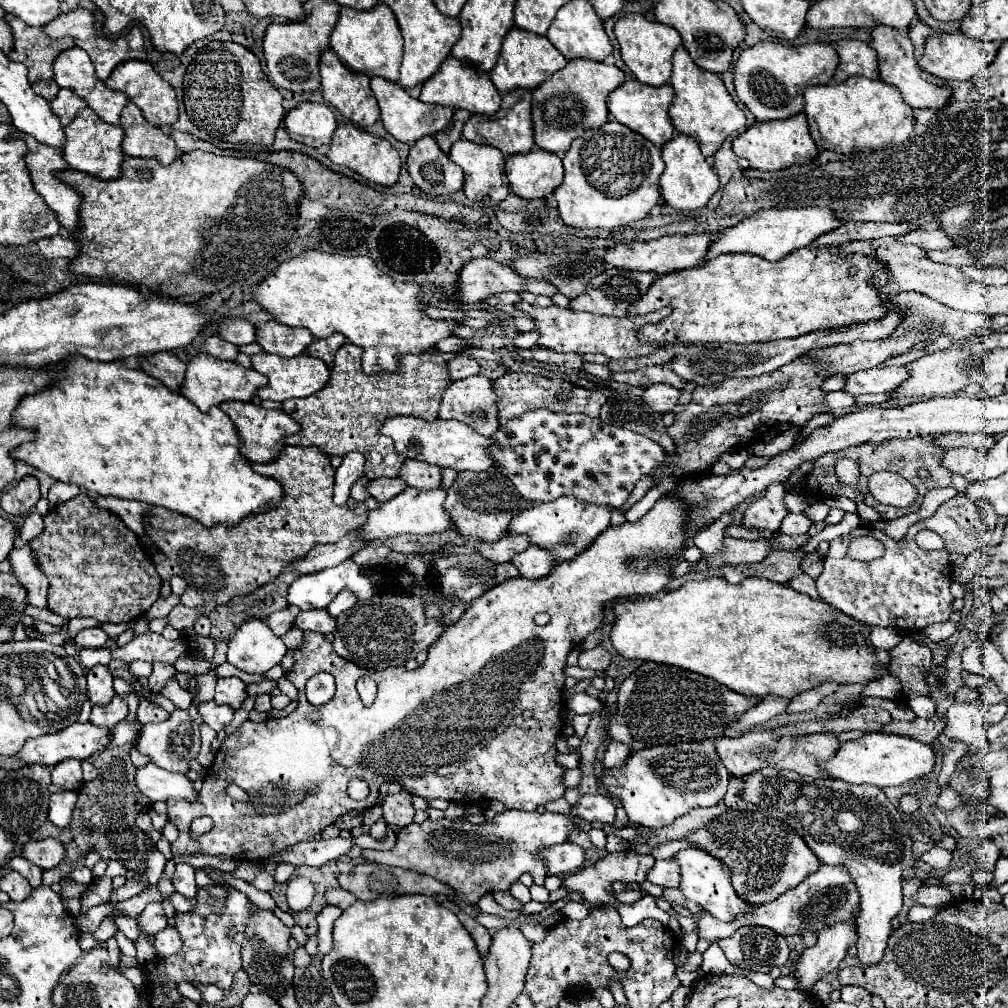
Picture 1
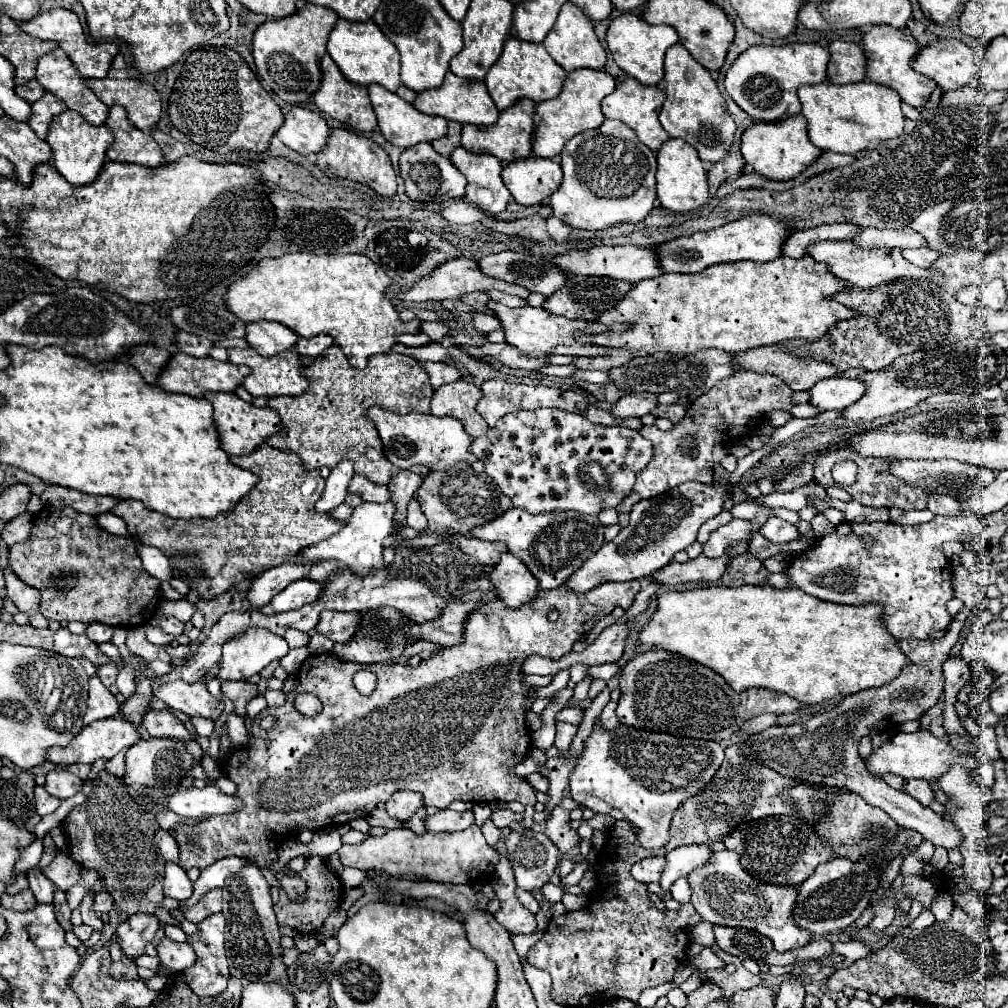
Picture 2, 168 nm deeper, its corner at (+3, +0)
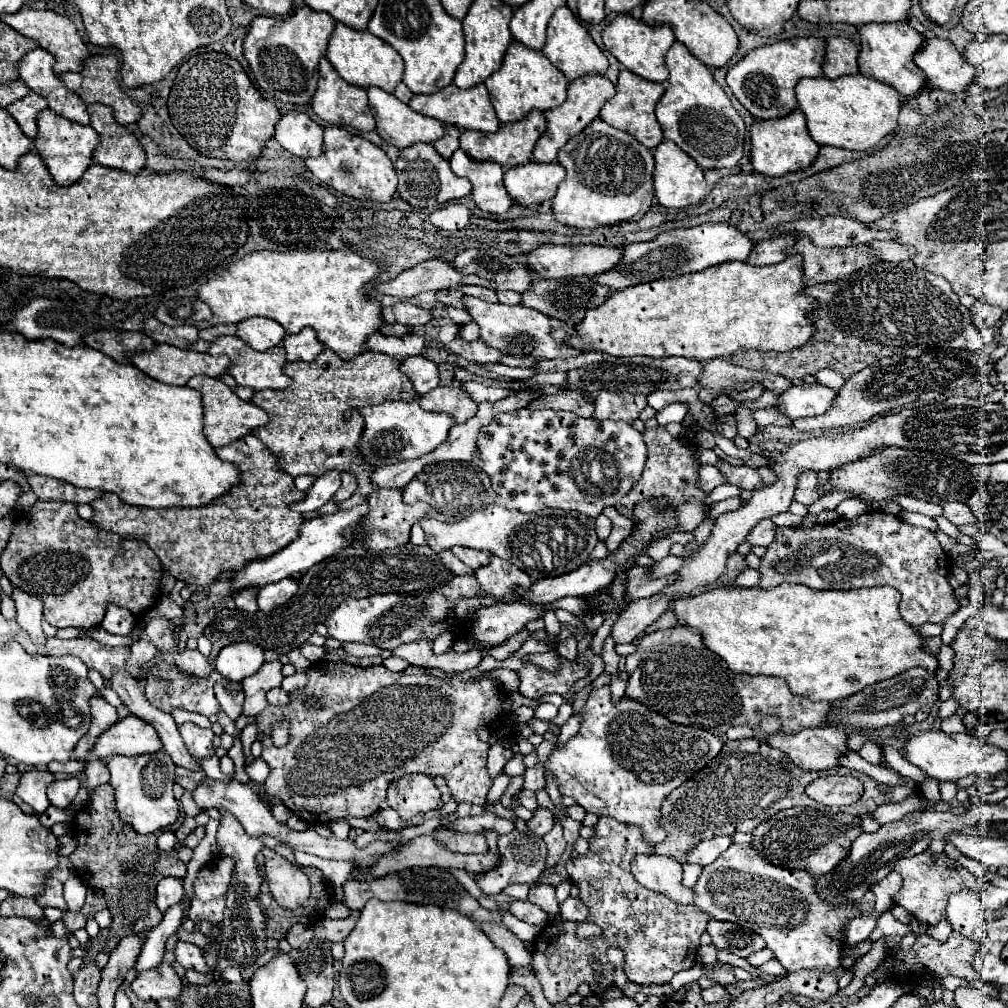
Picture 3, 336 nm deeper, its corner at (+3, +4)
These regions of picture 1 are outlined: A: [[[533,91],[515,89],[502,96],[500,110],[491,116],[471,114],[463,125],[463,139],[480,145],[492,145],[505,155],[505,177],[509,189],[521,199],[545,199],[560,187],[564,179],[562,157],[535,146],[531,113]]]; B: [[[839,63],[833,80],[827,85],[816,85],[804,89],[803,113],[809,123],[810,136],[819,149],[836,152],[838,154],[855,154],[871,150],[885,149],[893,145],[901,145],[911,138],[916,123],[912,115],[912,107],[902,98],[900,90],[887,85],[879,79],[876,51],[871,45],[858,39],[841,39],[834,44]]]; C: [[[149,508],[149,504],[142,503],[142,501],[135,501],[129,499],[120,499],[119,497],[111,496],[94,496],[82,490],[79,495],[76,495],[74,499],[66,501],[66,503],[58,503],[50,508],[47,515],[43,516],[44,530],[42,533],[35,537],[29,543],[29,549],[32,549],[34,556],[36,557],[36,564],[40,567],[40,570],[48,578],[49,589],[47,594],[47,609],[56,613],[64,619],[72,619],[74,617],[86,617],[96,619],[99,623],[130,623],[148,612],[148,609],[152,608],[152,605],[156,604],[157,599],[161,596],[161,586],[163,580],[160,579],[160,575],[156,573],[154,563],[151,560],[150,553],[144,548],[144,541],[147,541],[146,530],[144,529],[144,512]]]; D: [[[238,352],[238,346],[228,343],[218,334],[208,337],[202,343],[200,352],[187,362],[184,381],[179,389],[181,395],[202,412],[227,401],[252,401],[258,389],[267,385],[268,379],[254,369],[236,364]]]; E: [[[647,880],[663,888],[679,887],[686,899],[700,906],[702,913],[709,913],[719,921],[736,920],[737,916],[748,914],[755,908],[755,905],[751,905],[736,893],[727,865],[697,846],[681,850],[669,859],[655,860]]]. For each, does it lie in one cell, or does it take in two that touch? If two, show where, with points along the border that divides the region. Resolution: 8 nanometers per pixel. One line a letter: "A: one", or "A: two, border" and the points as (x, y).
A: two, border (535, 147), (526, 152), (511, 154), (506, 158)
B: two, border (878, 79), (855, 75), (842, 81), (832, 81)
C: two, border (93, 497), (92, 503), (97, 508), (111, 510), (142, 542)
D: two, border (200, 352), (206, 352), (221, 359), (234, 361)
E: two, border (674, 857), (680, 868), (679, 886)

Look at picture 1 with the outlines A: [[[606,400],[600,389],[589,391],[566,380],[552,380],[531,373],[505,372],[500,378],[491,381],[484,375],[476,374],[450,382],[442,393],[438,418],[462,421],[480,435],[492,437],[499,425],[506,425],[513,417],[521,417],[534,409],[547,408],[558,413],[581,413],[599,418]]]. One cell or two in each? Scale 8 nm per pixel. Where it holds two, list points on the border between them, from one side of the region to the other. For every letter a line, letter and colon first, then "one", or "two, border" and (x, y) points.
A: two, border (493, 381), (492, 387), (496, 396), (496, 419), (499, 424)

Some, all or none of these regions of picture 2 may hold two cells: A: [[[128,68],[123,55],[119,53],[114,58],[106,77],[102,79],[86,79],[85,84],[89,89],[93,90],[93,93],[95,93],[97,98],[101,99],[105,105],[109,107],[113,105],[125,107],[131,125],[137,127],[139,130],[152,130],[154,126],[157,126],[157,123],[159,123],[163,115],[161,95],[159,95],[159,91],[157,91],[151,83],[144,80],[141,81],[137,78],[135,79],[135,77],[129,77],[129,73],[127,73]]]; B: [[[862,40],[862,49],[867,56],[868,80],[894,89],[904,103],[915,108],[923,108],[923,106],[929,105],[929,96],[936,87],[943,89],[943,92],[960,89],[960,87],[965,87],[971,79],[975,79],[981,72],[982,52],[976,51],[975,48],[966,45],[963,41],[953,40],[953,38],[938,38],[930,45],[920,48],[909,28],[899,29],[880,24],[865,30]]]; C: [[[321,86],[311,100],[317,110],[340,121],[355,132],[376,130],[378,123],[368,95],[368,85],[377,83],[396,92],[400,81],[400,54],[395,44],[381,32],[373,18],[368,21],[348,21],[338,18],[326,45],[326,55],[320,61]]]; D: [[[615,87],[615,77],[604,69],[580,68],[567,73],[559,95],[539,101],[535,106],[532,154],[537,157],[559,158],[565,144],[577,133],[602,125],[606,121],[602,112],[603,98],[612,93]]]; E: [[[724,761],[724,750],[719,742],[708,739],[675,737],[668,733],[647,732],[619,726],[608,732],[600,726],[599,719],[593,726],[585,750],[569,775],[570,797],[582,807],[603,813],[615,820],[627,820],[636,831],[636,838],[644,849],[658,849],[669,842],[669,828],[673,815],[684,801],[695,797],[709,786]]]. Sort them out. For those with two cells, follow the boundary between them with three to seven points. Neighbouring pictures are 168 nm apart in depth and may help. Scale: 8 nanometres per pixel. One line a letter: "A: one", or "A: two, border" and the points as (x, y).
A: one
B: two, border (920, 48), (913, 57), (911, 65), (921, 74), (928, 76), (938, 86)
C: two, border (326, 54), (348, 80), (367, 86)
D: one
E: one

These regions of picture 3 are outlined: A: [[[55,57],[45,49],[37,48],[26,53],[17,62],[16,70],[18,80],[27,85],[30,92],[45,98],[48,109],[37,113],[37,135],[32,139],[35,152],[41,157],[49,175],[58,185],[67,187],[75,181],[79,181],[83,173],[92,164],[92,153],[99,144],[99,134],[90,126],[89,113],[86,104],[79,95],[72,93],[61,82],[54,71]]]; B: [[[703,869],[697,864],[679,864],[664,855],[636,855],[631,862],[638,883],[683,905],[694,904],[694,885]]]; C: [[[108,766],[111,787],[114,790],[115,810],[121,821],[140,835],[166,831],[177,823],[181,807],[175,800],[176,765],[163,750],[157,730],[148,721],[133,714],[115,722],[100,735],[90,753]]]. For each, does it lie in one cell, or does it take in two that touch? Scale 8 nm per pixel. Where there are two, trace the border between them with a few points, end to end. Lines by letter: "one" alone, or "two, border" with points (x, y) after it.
A: two, border (48, 108), (69, 120), (89, 126)
B: two, border (682, 864), (681, 881), (686, 886), (693, 888)
C: two, border (162, 750), (139, 755), (112, 755), (100, 759)

